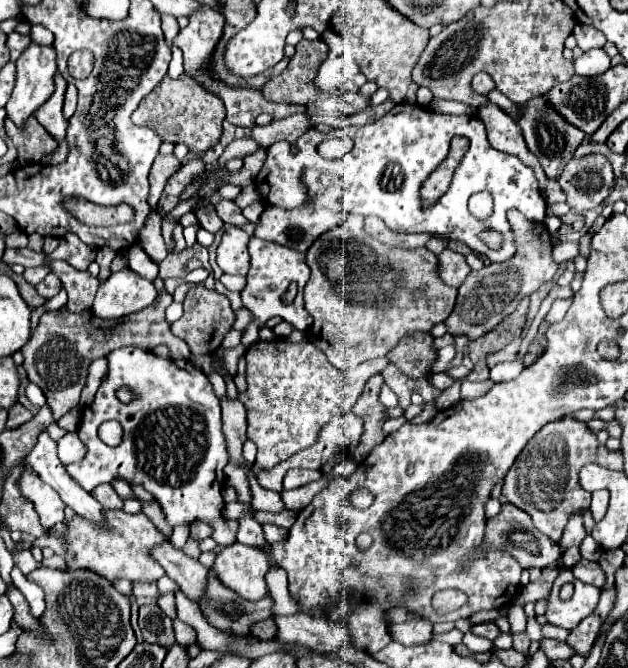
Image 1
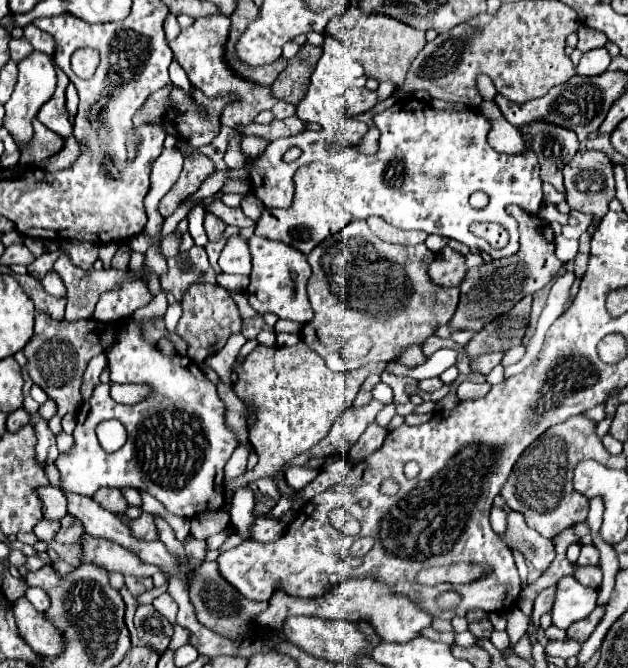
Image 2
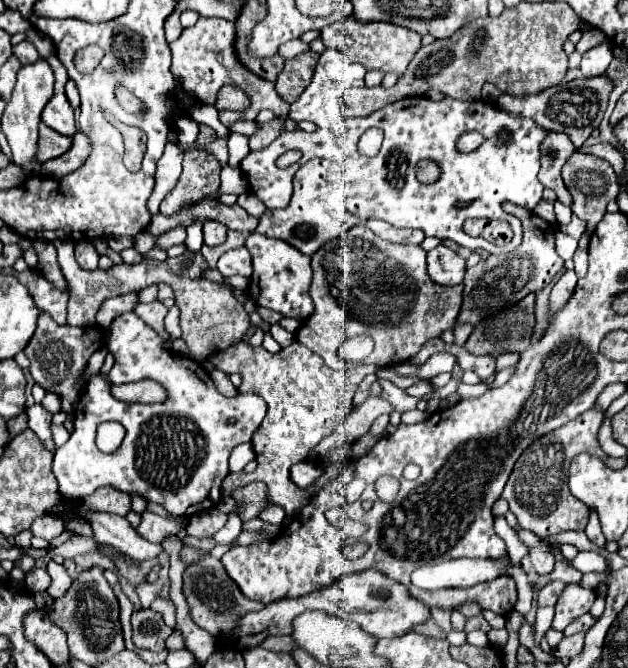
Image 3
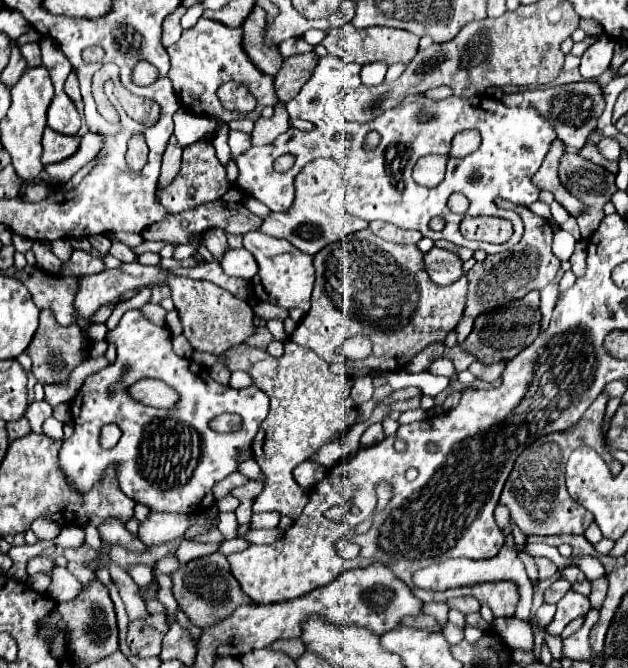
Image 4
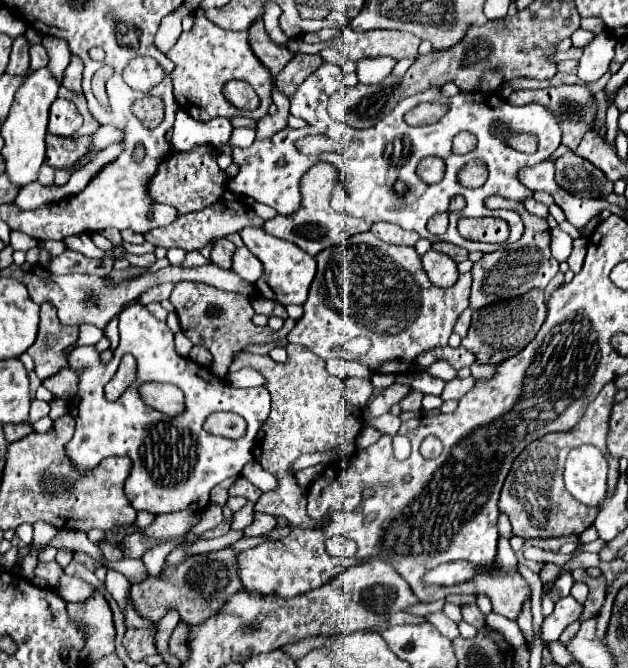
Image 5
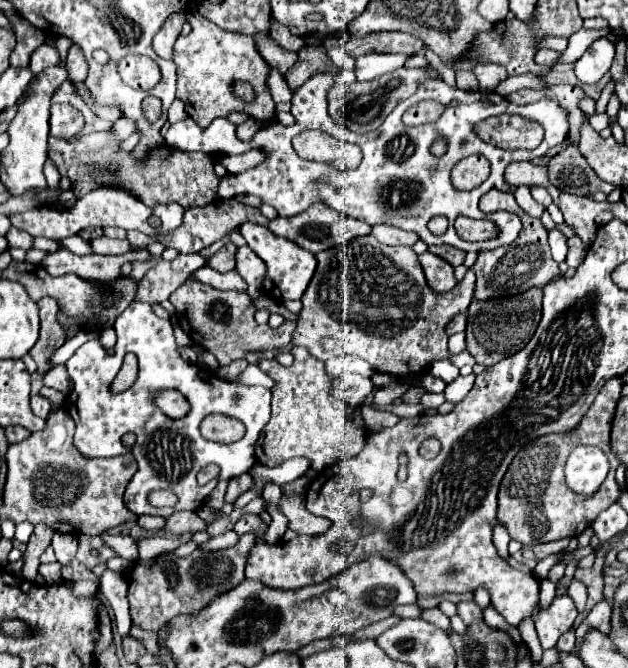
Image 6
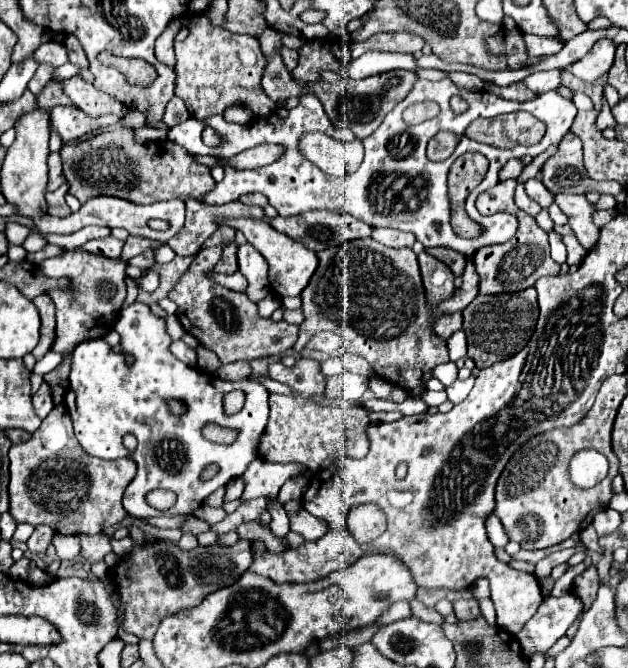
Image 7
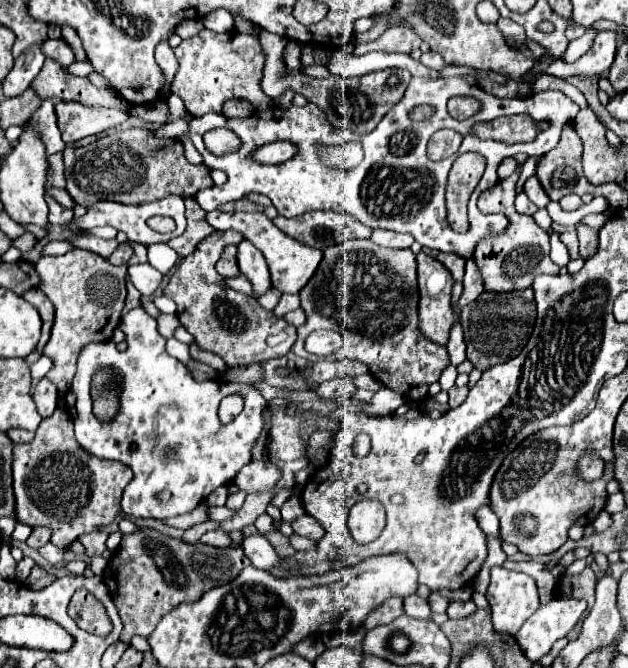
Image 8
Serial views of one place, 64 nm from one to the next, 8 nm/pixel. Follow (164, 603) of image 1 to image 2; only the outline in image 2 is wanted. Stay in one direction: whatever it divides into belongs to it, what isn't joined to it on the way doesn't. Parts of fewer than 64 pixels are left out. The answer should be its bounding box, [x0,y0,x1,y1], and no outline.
[152,592,178,625]

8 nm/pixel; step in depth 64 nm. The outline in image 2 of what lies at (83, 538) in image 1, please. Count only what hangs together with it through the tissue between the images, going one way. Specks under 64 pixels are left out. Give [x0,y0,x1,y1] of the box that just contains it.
[84,514,158,576]

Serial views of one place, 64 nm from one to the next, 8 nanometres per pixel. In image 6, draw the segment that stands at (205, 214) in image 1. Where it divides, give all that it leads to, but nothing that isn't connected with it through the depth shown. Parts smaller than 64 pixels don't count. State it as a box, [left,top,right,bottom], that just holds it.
[208,242,236,272]

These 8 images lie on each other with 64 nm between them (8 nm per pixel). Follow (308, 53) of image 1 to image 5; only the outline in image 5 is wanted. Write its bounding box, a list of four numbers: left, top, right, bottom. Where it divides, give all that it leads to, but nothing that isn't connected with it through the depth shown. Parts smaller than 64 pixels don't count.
[274,52,324,96]

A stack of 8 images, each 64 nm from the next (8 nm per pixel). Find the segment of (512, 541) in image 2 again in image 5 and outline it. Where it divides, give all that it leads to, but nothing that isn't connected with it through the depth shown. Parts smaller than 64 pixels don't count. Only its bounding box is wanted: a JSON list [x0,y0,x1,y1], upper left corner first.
[540,564,560,584]

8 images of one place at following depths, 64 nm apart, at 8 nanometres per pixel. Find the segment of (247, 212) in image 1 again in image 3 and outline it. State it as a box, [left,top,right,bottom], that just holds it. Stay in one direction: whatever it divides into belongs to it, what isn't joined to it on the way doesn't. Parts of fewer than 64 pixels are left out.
[237,192,266,218]

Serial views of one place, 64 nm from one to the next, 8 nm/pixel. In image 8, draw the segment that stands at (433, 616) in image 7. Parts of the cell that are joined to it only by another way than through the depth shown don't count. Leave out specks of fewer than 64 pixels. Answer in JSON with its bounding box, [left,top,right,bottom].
[404,594,432,620]

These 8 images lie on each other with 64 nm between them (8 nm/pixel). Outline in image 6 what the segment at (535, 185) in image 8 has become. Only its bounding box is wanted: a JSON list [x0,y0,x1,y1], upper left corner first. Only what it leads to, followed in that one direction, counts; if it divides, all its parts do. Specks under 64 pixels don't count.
[530,186,552,208]

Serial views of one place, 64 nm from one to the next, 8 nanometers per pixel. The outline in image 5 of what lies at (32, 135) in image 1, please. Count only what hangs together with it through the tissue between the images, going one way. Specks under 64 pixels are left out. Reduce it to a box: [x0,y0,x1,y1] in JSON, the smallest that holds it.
[46,136,96,170]

